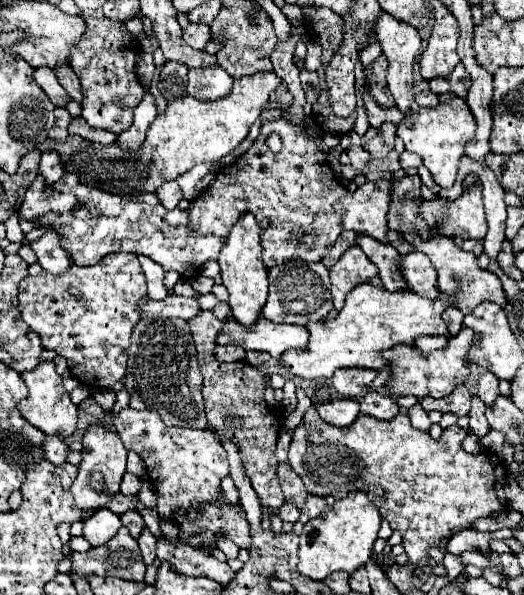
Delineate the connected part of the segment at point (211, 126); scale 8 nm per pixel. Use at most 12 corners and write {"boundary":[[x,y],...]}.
{"boundary":[[234,80],[222,100],[186,96],[142,152],[48,138],[68,172],[128,196],[236,150],[282,80]]}

